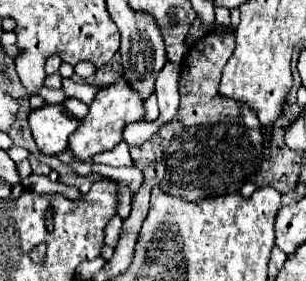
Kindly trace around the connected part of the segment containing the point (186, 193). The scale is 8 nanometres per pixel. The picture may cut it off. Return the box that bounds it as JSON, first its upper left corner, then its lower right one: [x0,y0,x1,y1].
[121,33,265,239]

